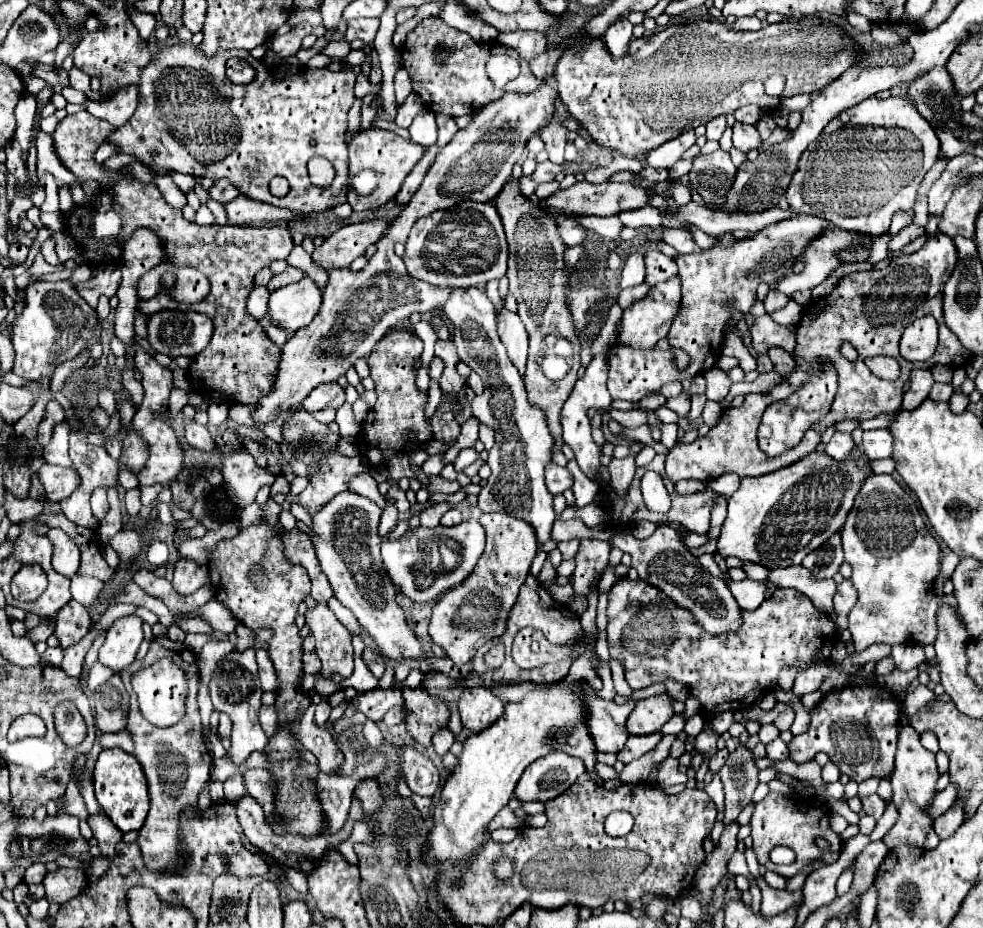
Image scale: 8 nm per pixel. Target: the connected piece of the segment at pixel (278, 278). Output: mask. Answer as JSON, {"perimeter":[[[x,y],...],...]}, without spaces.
{"perimeter":[[[289,266],[284,273],[273,276],[273,278],[268,283],[268,290],[270,292],[273,292],[279,289],[280,287],[298,282],[304,276],[305,274],[302,270]]]}

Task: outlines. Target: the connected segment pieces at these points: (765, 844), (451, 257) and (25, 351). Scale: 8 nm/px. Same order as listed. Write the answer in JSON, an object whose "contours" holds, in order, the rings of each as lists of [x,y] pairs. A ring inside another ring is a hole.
{"contours":[[[[768,795],[766,799],[762,799],[760,803],[756,803],[756,809],[754,809],[754,815],[750,819],[750,825],[752,825],[752,839],[754,839],[754,853],[758,857],[758,861],[762,865],[766,865],[766,869],[770,871],[776,871],[780,873],[782,877],[790,879],[792,875],[796,875],[804,865],[808,865],[810,861],[814,861],[816,857],[822,857],[828,865],[838,861],[838,855],[840,855],[840,837],[838,833],[832,831],[830,827],[830,811],[826,807],[810,807],[806,813],[800,813],[798,807],[796,807],[796,801],[794,799],[788,799],[788,797],[782,797],[782,795]],[[816,837],[824,837],[830,845],[828,851],[822,851],[814,839]],[[776,845],[786,845],[790,847],[794,853],[796,853],[796,861],[790,863],[790,865],[774,865],[770,861],[770,851],[776,847]]],[[[462,203],[458,211],[444,211],[442,221],[440,211],[418,219],[408,235],[402,259],[408,275],[414,279],[422,279],[438,287],[470,287],[506,275],[508,241],[500,215],[492,203]],[[462,249],[466,249],[466,253],[460,253]]],[[[88,265],[78,267],[66,281],[56,283],[36,281],[26,287],[28,301],[24,305],[22,315],[18,315],[12,325],[12,343],[16,349],[14,359],[16,375],[28,381],[38,381],[46,375],[52,375],[60,363],[76,357],[80,351],[88,347],[98,325],[98,313],[76,291],[76,285],[84,281],[84,277],[90,277]]]]}

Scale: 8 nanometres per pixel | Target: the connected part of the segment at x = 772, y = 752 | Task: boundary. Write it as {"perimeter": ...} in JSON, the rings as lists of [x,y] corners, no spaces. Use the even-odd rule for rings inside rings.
{"perimeter":[[[774,739],[772,743],[766,745],[766,749],[768,749],[768,759],[772,759],[772,761],[784,761],[790,757],[788,745],[782,739]]]}

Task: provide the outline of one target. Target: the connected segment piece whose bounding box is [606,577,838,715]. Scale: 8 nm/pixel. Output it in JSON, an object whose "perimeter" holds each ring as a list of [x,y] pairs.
{"perimeter":[[[618,579],[608,593],[606,615],[610,655],[624,665],[626,681],[634,691],[672,677],[690,687],[692,697],[702,703],[708,715],[754,705],[786,665],[806,669],[818,661],[828,663],[838,639],[836,625],[794,589],[778,589],[754,613],[744,611],[740,631],[720,637],[708,635],[686,609],[678,609],[642,579]]]}

